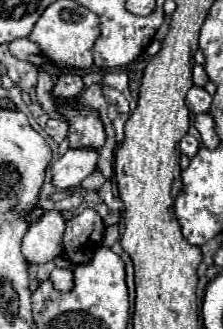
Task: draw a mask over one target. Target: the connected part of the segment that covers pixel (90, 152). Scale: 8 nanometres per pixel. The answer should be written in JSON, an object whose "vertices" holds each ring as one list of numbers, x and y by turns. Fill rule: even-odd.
{"vertices":[[94,147,68,149,54,165,52,165,52,181,60,189,76,187,84,177,88,177,96,169,98,151]]}

